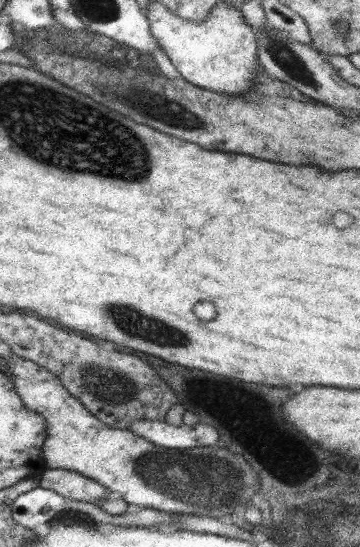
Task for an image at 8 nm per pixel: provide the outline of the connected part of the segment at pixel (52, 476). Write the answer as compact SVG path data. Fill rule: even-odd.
M55 468L41 473L39 487L87 504L97 503L98 499L101 501L108 493L108 489L76 471Z

